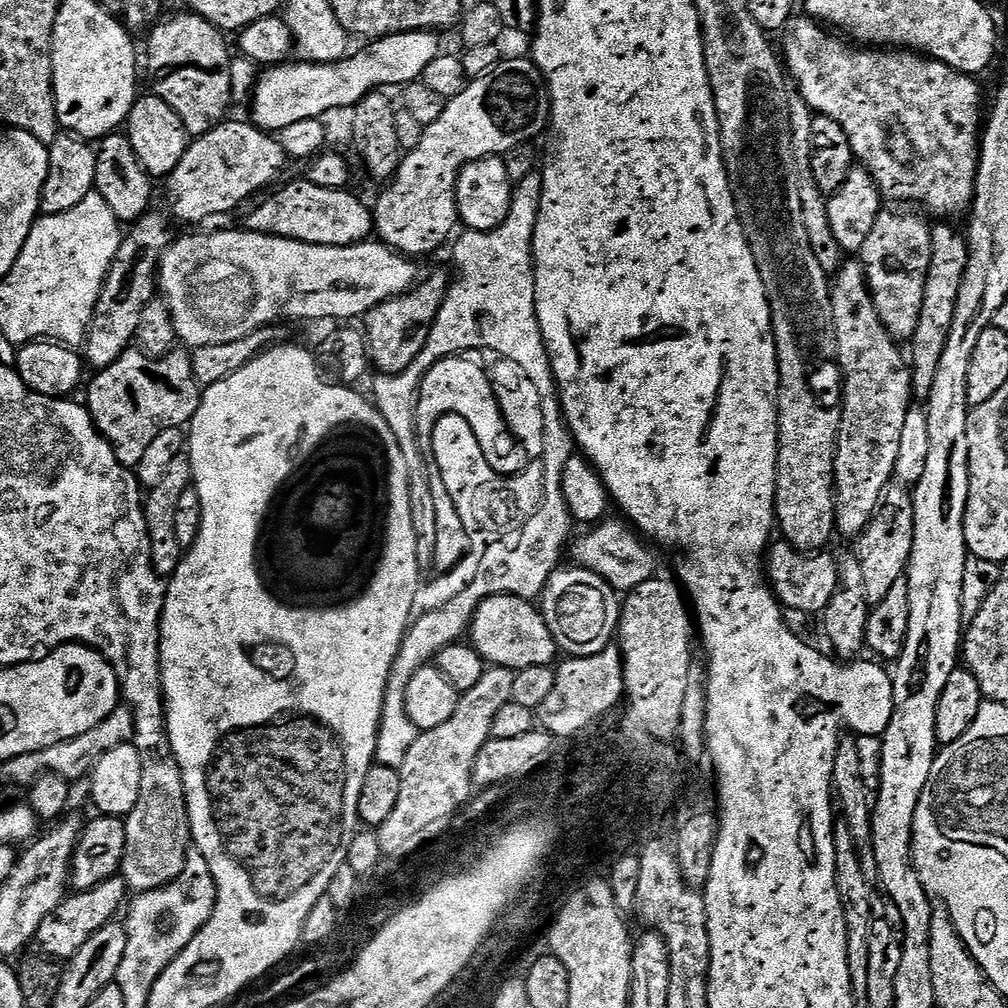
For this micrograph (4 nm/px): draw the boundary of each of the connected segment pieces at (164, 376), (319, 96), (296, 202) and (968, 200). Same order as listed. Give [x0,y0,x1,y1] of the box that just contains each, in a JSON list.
[[84,348,200,468],[251,31,438,134],[247,178,374,248],[782,18,982,218]]

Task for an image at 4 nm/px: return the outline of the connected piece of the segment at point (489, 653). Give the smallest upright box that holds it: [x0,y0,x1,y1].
[470,595,558,673]

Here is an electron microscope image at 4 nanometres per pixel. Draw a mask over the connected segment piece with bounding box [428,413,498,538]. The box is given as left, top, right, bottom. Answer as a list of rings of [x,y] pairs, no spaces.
[[[454,413],[440,417],[428,441],[428,447],[430,447],[432,452],[432,458],[438,470],[440,480],[449,496],[454,500],[452,506],[459,516],[460,526],[465,531],[473,532],[475,537],[481,538],[482,535],[488,533],[488,530],[482,530],[488,524],[472,522],[472,516],[474,516],[474,512],[483,514],[479,512],[480,499],[478,496],[486,491],[491,491],[494,486],[491,483],[498,476],[482,459],[479,443],[476,441],[476,436],[471,426],[464,418]]]

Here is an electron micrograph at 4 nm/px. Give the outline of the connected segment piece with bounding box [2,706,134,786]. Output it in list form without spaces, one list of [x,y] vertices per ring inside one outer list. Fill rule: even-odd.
[[[117,706],[109,716],[102,718],[102,722],[98,722],[98,726],[94,726],[94,730],[86,730],[86,734],[78,734],[78,738],[70,738],[66,742],[54,742],[54,746],[46,746],[37,752],[3,761],[4,776],[10,783],[23,784],[23,786],[32,785],[44,773],[60,776],[67,782],[75,782],[74,780],[80,780],[83,776],[85,779],[96,761],[102,758],[102,754],[129,743],[133,734],[134,721],[129,709]]]

